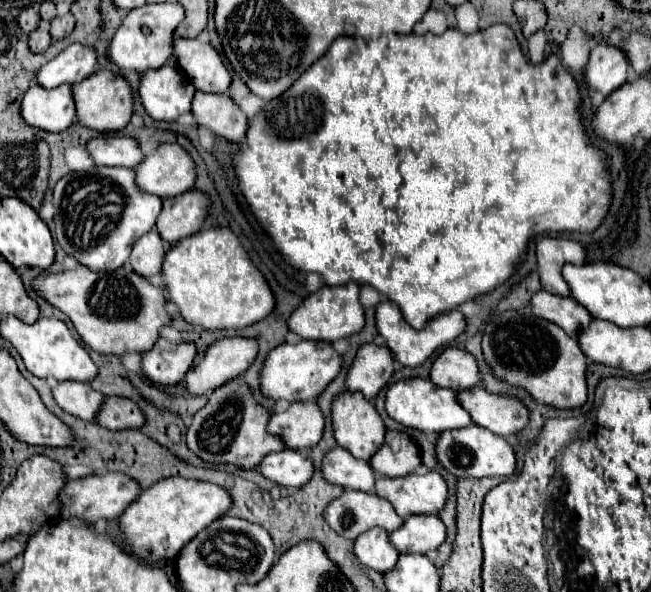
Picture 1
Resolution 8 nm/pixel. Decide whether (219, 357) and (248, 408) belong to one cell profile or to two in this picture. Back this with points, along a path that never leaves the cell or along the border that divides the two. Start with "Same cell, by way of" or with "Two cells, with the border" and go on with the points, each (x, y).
Two cells, with the border (207, 394), (218, 389), (218, 386), (222, 386), (222, 384), (237, 378), (239, 375), (243, 375)

